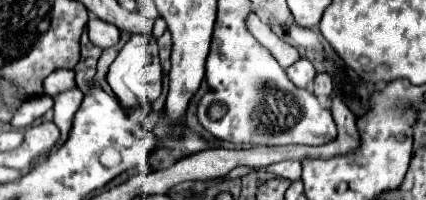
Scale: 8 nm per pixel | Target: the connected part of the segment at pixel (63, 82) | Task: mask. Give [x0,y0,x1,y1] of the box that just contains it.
[45,70,75,96]

